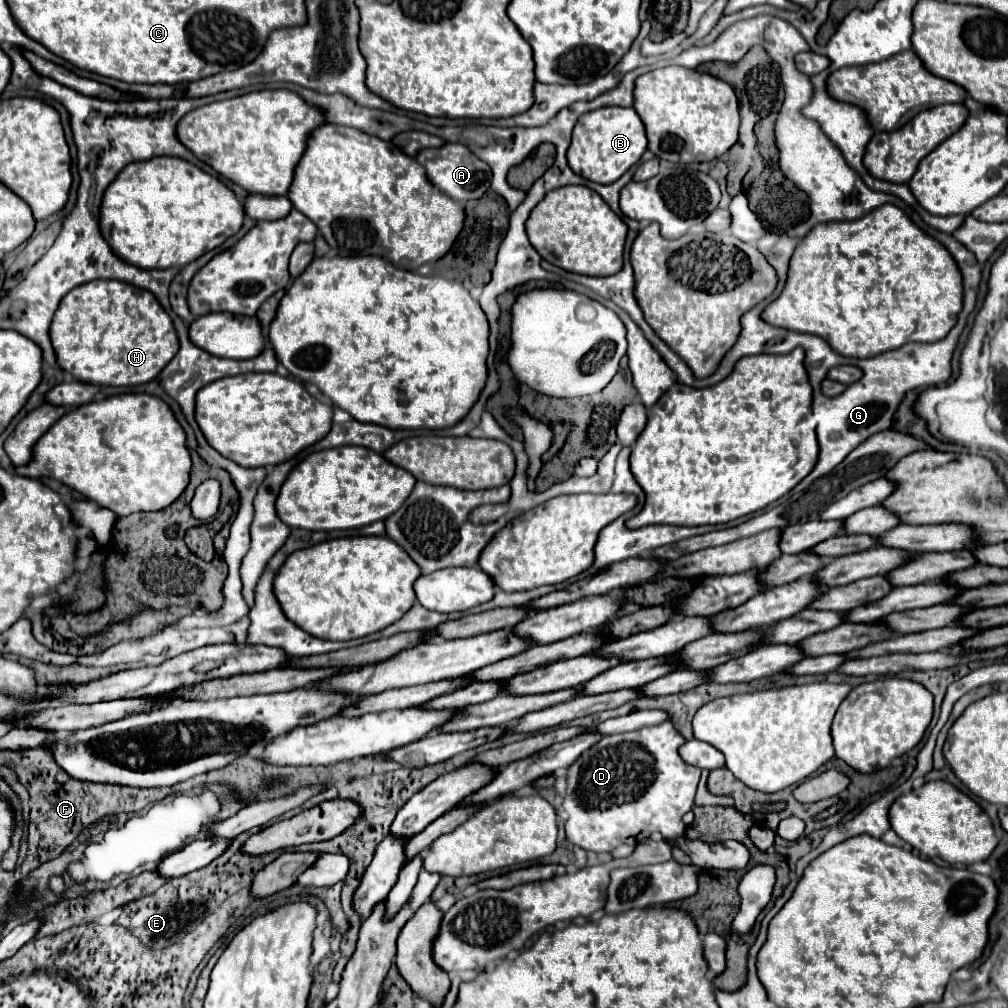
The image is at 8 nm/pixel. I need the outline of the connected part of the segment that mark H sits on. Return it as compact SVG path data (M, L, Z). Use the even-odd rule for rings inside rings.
M91 281L67 293L51 323L51 343L59 367L95 385L141 385L153 381L179 351L169 313L149 291L123 281Z

